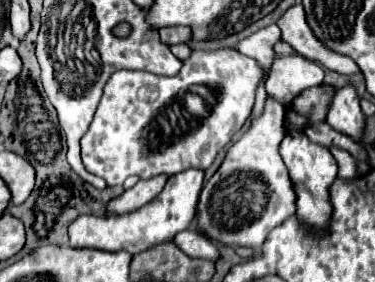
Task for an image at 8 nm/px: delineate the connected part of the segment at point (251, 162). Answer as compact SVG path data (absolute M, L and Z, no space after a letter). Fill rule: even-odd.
M267 96L265 110L251 122L247 132L231 146L219 170L201 190L199 198L199 226L209 240L229 246L261 248L267 234L283 220L295 214L295 192L287 168L279 156L279 144L287 130L301 130L307 118L287 106L283 122L283 104Z

